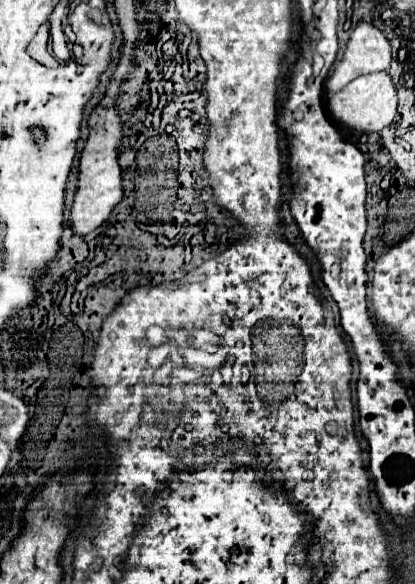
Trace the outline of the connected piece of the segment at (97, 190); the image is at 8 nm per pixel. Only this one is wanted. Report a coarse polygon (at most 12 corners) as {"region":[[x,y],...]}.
{"region":[[110,86],[88,118],[70,212],[76,236],[122,200],[122,120]]}

